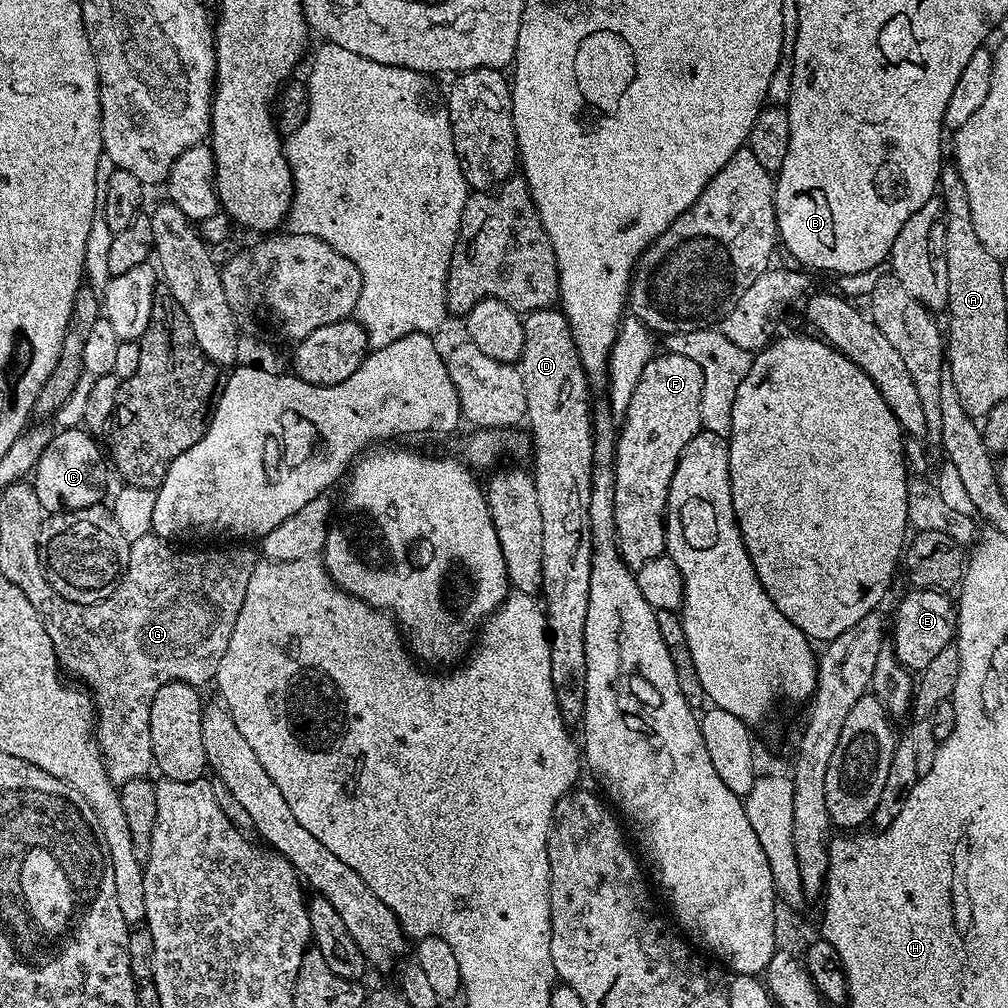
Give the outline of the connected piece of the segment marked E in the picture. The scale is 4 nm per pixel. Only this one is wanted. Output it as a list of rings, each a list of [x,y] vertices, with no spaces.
[[[921,588],[912,593],[896,608],[896,625],[890,628],[890,644],[894,654],[905,668],[919,674],[941,650],[953,643],[956,635],[957,609],[947,600],[943,591]]]

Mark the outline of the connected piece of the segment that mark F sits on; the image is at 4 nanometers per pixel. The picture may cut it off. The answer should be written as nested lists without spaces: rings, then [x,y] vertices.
[[[661,351],[642,370],[630,400],[626,403],[624,425],[621,423],[616,438],[614,467],[614,522],[616,542],[620,545],[620,557],[628,567],[637,570],[646,566],[650,558],[658,558],[666,552],[666,509],[668,491],[674,478],[674,470],[680,455],[688,449],[688,443],[701,432],[700,411],[702,410],[702,366],[694,358],[686,358],[677,352]]]

